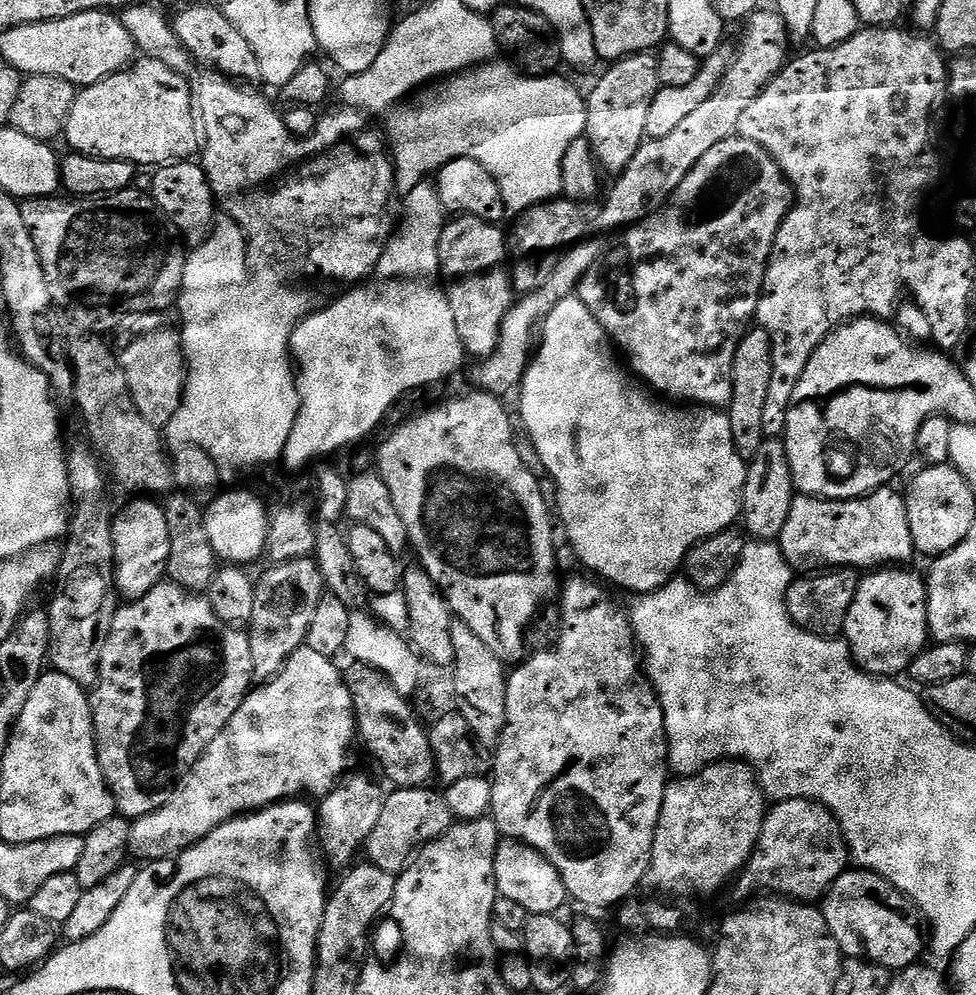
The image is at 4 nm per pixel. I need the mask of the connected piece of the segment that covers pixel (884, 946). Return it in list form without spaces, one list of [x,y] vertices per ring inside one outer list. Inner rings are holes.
[[[845,870],[841,876],[829,886],[822,897],[822,911],[826,918],[828,935],[838,942],[841,953],[848,958],[863,958],[874,964],[880,964],[889,970],[909,968],[921,959],[920,951],[925,951],[926,936],[920,933],[922,920],[914,911],[914,905],[903,892],[899,892],[890,882],[886,882],[878,874],[863,870]]]

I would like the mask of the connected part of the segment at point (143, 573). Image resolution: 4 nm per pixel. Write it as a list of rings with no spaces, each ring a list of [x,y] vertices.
[[[146,496],[135,497],[113,515],[111,537],[114,543],[115,584],[125,600],[137,600],[163,581],[170,556],[170,528],[163,505]]]

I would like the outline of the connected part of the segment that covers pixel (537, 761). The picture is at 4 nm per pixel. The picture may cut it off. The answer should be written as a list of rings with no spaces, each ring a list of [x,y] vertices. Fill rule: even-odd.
[[[584,576],[570,577],[565,584],[563,581],[559,589],[560,629],[556,632],[556,641],[549,648],[538,649],[533,656],[531,653],[507,673],[506,722],[504,729],[500,731],[500,739],[492,756],[490,816],[495,820],[496,829],[499,830],[501,837],[528,844],[557,868],[562,882],[565,883],[565,890],[573,901],[576,899],[578,903],[585,904],[588,908],[608,908],[611,904],[613,906],[623,904],[635,893],[632,891],[639,884],[645,883],[648,875],[648,867],[652,861],[654,830],[658,826],[658,814],[662,810],[664,792],[670,783],[668,735],[664,729],[664,711],[660,699],[656,696],[656,689],[652,687],[652,682],[648,679],[642,667],[641,657],[638,655],[636,636],[632,632],[632,617],[622,604],[620,608],[619,602],[612,600],[611,594],[607,592],[609,589],[603,583]]]

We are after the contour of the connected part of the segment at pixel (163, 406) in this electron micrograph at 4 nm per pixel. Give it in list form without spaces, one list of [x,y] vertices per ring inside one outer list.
[[[130,312],[117,319],[114,329],[114,346],[134,404],[141,411],[142,418],[159,428],[166,428],[173,420],[187,384],[183,335],[166,319],[163,313]]]

